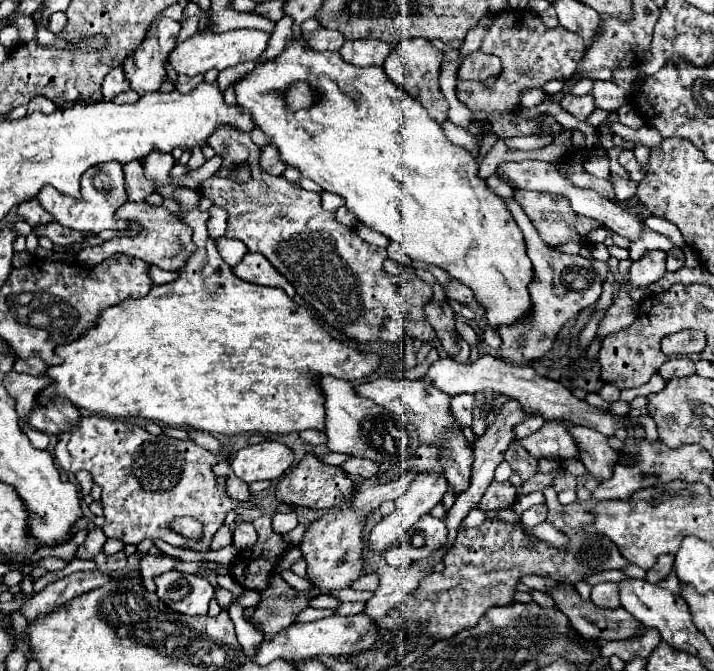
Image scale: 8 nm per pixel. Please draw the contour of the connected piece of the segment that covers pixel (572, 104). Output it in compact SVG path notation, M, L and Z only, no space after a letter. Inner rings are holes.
M566 95L560 103L560 107L564 111L568 111L570 115L578 117L578 119L588 119L588 115L596 109L594 99L591 95L582 95L582 97L574 97L574 95Z

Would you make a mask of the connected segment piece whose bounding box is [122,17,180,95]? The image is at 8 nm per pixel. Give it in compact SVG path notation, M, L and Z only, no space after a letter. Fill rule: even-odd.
M158 17L150 27L148 35L144 37L144 41L122 63L124 77L128 79L130 87L136 89L138 95L160 89L162 81L166 79L164 59L172 51L178 31L180 31L178 21Z

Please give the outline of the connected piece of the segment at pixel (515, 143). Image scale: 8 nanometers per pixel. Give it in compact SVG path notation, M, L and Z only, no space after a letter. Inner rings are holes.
M524 136L524 137L507 137L504 139L506 145L512 149L518 150L535 150L554 143L552 136Z

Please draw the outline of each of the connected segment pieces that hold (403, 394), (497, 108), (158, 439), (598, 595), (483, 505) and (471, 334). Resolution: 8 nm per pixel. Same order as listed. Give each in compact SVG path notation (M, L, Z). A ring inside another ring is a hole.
M376 379L376 381L368 381L356 387L356 393L372 399L376 405L390 409L392 413L400 413L406 415L408 421L416 427L420 443L432 443L434 447L444 447L444 451L448 451L448 467L444 467L444 477L448 479L448 485L452 489L454 495L460 495L460 491L464 491L464 487L468 487L468 479L472 475L472 445L466 441L462 431L456 431L456 427L452 427L452 415L448 411L448 403L450 397L444 395L440 389L436 389L432 383L428 383L428 379L418 379L418 381L408 381L408 379Z
M524 9L524 11L506 11L492 19L492 25L486 31L480 51L492 51L492 55L502 59L502 75L494 83L492 89L486 89L484 83L458 81L456 95L472 113L486 113L488 117L494 113L512 113L520 105L520 89L544 85L552 79L566 81L576 71L576 63L584 57L586 43L580 35L572 31L564 31L564 27L546 29L542 19Z
M84 415L80 419L80 427L72 427L72 431L64 431L64 435L58 435L58 443L54 447L54 455L60 463L60 467L66 473L76 473L80 469L86 469L92 473L94 483L102 487L102 507L104 507L104 533L106 537L120 539L128 545L138 545L142 539L162 539L170 543L172 547L180 549L190 549L196 553L208 553L210 543L218 527L224 523L224 517L230 509L238 507L254 507L252 501L236 501L226 493L226 485L216 481L216 475L212 467L230 455L230 445L222 443L220 453L214 455L208 449L198 447L194 441L188 439L170 439L166 435L150 435L138 425L120 421L120 419L108 419L108 417L98 417L98 415ZM190 515L198 519L204 525L204 537L202 541L190 541L180 535L176 535L170 529L170 523L174 517L184 517Z
M598 583L592 587L592 601L598 607L606 607L606 609L616 609L620 607L620 591L618 591L618 583Z
M492 481L490 487L486 489L482 501L480 501L480 509L482 511L492 511L492 509L508 509L512 503L516 501L516 488L510 481L506 483L498 483Z
M457 321L456 329L458 333L461 335L461 337L466 342L468 342L470 346L476 346L478 342L477 334L476 334L476 331L474 331L474 329L470 325Z

